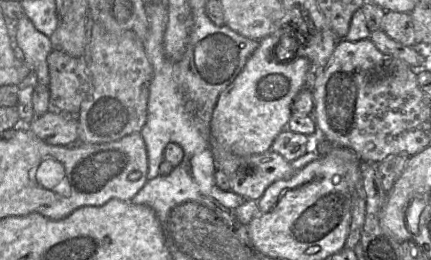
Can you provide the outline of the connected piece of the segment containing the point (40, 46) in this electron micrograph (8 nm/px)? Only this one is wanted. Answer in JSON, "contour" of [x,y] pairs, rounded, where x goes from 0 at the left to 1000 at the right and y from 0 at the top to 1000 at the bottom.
{"contour":[[[65,65],[39,77],[39,169],[56,204],[56,235],[81,281],[88,319],[114,331],[109,223],[123,196],[116,142],[90,123]]]}

